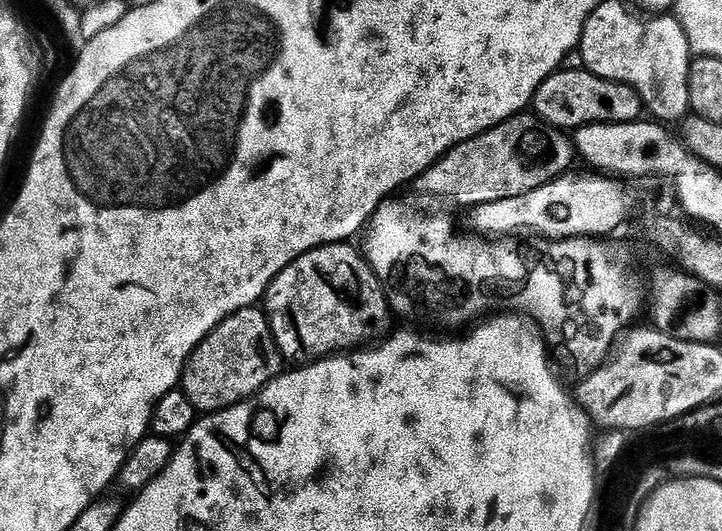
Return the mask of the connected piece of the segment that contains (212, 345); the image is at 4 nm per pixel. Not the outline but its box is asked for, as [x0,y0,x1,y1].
[182,307,286,414]

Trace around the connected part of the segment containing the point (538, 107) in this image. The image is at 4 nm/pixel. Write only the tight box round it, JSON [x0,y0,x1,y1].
[530,67,645,130]

